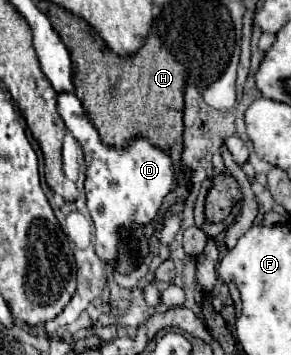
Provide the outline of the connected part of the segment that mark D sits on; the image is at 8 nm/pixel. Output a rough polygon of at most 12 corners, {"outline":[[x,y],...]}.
{"outline":[[75,94],[57,110],[81,144],[95,252],[119,256],[121,228],[157,216],[179,186],[143,136],[105,146]]}

